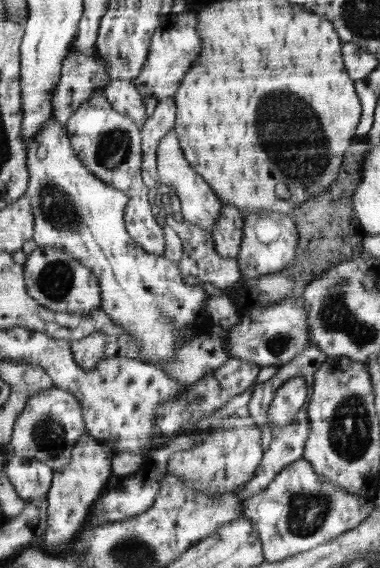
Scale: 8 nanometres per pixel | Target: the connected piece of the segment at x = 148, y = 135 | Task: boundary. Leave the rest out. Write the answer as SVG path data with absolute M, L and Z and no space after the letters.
M174 98L157 101L154 112L142 128L142 150L144 153L141 177L151 191L161 183L158 174L158 147L161 140L176 129L177 106Z

